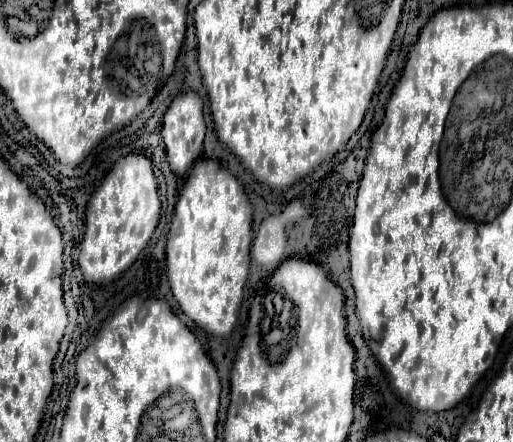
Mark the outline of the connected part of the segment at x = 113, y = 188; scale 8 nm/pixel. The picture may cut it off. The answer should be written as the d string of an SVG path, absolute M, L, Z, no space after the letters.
M145 154L121 158L101 180L85 212L85 234L81 242L79 268L83 278L93 284L117 280L151 240L159 222L161 200L157 194L153 164Z

